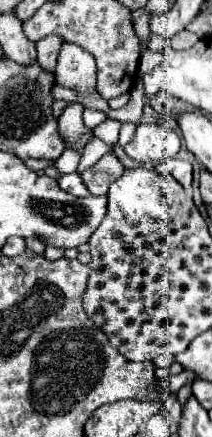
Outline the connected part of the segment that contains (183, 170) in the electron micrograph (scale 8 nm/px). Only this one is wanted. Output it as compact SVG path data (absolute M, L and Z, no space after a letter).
M169 158L161 164L157 164L157 172L163 174L163 176L175 178L187 192L191 192L191 180L193 180L191 172L193 172L193 168L191 168L189 162L179 160L179 158Z

